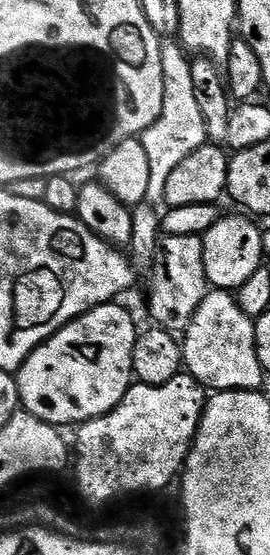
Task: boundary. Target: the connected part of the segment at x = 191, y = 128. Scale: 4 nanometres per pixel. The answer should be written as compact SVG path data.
M173 36L161 38L160 64L162 70L163 98L157 119L140 135L141 143L147 155L148 168L151 170L148 180L146 201L152 206L164 203L167 177L196 148L206 145L208 134L199 104L195 99L195 88L191 82L192 63L187 57L180 41Z

